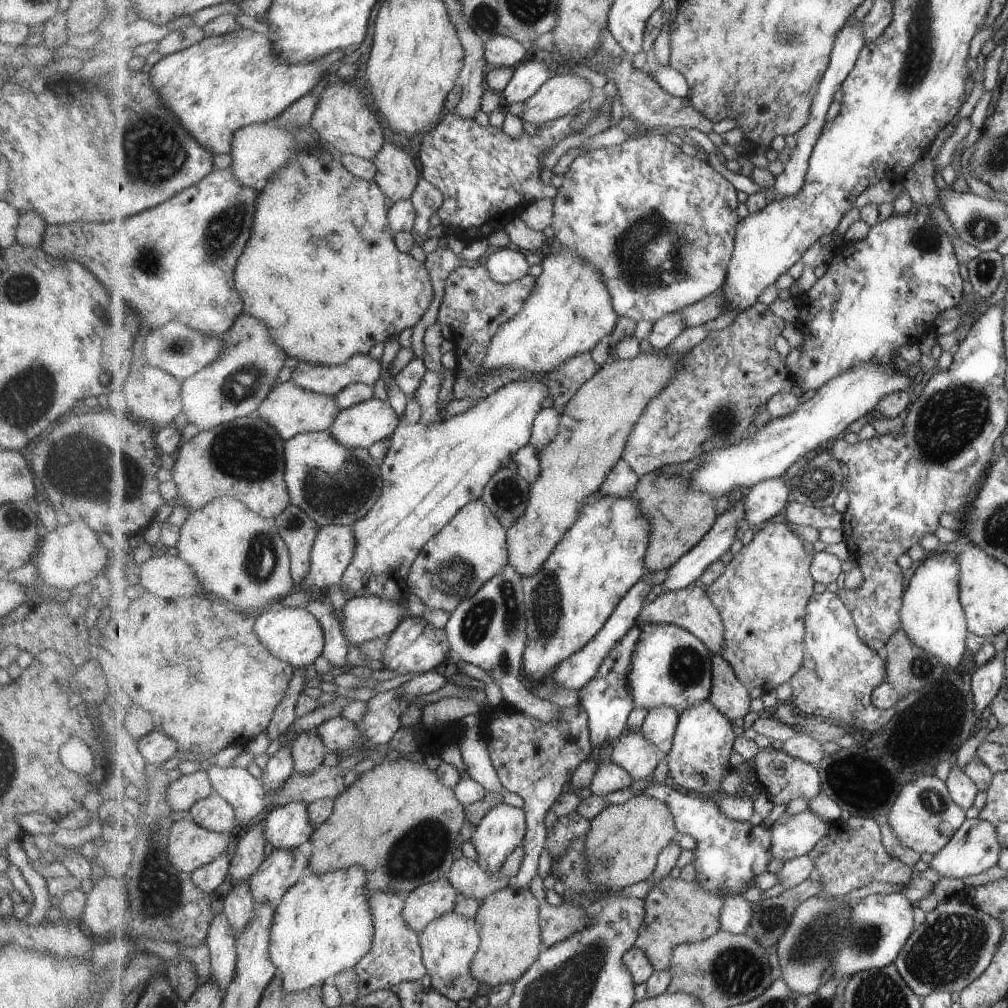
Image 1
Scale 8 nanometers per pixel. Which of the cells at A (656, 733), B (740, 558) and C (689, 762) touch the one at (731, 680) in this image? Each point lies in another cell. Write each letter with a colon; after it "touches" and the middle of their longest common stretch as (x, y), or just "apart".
A: apart
B: touches (735, 671)
C: touches (718, 710)

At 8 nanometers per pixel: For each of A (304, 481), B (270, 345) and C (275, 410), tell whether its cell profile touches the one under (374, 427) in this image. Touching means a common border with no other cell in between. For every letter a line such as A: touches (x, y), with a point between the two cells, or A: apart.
A: touches (342, 443)
B: apart
C: touches (334, 420)

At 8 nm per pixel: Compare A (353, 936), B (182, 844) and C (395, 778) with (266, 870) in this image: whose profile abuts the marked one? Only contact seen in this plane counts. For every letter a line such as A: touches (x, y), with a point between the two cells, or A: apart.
A: touches (292, 887)
B: apart
C: touches (310, 864)

